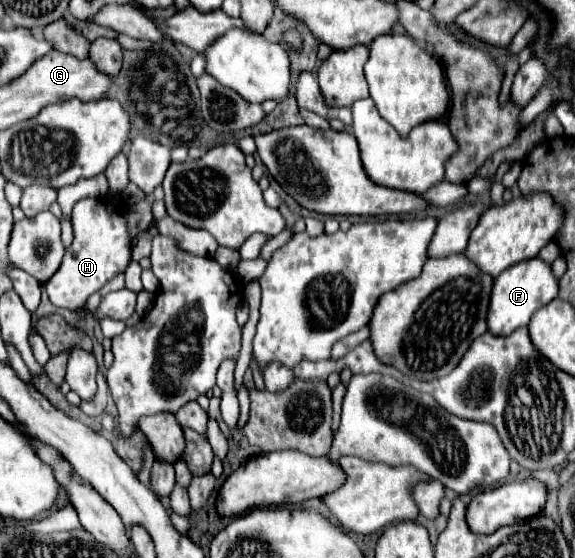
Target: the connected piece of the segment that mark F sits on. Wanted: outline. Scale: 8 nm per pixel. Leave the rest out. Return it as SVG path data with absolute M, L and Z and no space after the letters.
M540 257L516 263L502 271L494 279L492 297L490 297L490 311L488 311L488 329L494 335L510 335L522 325L530 323L530 317L536 309L548 305L552 299L558 297L558 279L552 273L552 265L544 263Z

